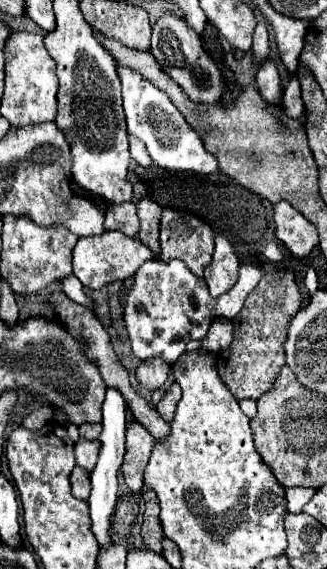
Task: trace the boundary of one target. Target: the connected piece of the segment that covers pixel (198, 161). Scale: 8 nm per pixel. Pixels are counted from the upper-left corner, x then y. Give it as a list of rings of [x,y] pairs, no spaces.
[[[114,61],[116,73],[122,81],[122,93],[124,93],[124,113],[128,123],[128,133],[142,139],[142,143],[148,147],[148,153],[152,157],[152,163],[160,169],[168,171],[190,171],[190,173],[202,173],[210,175],[218,171],[218,159],[204,147],[200,135],[190,127],[190,123],[184,119],[184,115],[178,111],[178,107],[170,101],[170,97],[152,85],[146,77],[142,77],[138,71]]]

